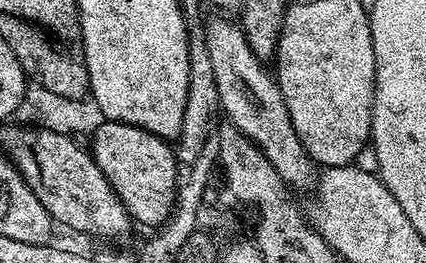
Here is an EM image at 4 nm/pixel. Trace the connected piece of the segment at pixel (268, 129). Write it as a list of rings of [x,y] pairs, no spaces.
[[[208,21],[205,26],[205,48],[209,48],[219,104],[226,121],[262,150],[288,187],[296,186],[299,190],[310,191],[317,182],[317,167],[305,152],[289,120],[289,112],[274,73],[268,67],[266,70],[264,61],[251,51],[242,25]]]

